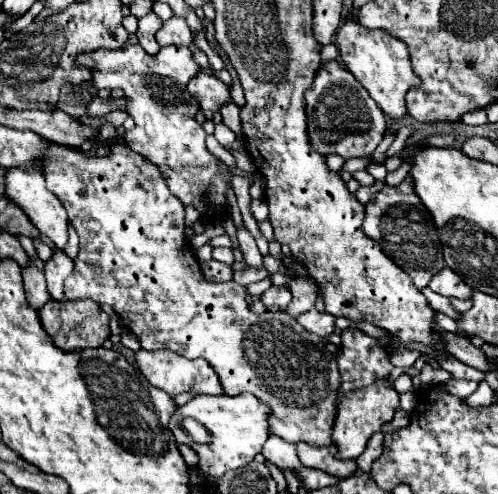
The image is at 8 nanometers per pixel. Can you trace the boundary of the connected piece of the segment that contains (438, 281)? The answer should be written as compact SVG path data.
M450 268L440 270L440 274L436 274L428 286L442 296L456 296L456 298L470 298L472 292L472 288Z

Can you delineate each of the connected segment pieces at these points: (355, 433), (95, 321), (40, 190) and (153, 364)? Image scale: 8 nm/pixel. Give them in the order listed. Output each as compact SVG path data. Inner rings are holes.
M378 380L368 388L348 394L338 406L338 414L332 428L332 442L338 446L336 458L356 460L364 452L370 436L378 432L386 420L392 420L396 408L398 408L398 392L392 386L388 386L386 380Z
M50 300L40 310L40 322L52 342L62 350L78 350L78 348L98 348L110 336L108 314L100 308L100 304L92 300Z
M42 168L6 170L4 178L6 178L6 192L4 192L4 196L8 196L12 204L22 206L22 210L28 214L30 222L40 230L40 234L48 236L60 250L64 250L66 240L68 240L68 218L66 218L66 210L60 204L60 200L46 188Z
M138 350L136 352L136 366L138 370L144 374L144 378L154 386L164 390L170 398L174 398L180 392L194 392L194 394L224 394L220 380L216 376L216 372L212 370L212 366L204 360L188 360L172 350Z

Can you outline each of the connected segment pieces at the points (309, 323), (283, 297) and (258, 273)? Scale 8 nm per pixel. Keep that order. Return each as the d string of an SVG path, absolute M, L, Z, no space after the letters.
M316 308L298 316L298 322L304 330L318 334L320 338L328 338L334 332L334 316L328 312L318 312Z
M270 286L262 296L260 296L264 306L278 306L278 308L286 308L292 300L290 290L280 288L280 286Z
M264 267L247 268L243 271L235 271L233 273L233 280L246 287L250 283L257 282L268 277L268 275L268 271Z

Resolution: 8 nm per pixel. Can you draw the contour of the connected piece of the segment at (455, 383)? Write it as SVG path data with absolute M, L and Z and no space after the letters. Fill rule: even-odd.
M448 380L446 390L452 392L452 394L458 394L460 398L466 398L466 396L470 396L476 390L476 386L478 384L472 382L472 380Z

